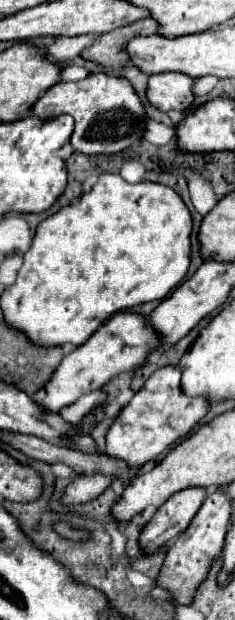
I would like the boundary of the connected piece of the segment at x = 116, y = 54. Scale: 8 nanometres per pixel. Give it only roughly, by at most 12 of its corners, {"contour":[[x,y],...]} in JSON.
{"contour":[[152,17],[104,33],[82,57],[104,67],[130,65],[130,39],[156,35]]}

